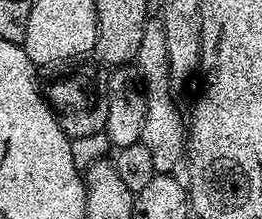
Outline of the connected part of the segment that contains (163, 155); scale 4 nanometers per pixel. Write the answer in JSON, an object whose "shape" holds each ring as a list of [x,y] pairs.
{"shape":[[[160,17],[147,18],[144,36],[140,41],[140,51],[135,60],[142,74],[143,93],[146,97],[144,128],[141,141],[151,152],[152,163],[157,174],[168,175],[185,156],[186,129],[184,119],[180,117],[178,107],[172,97],[174,82],[170,78],[168,63],[168,45],[165,36],[164,23]]]}

